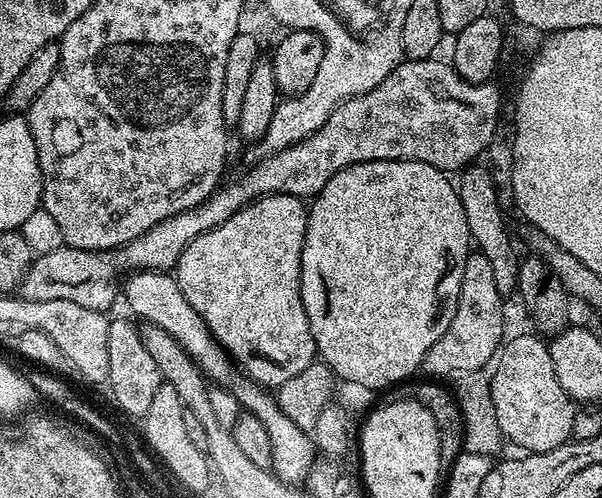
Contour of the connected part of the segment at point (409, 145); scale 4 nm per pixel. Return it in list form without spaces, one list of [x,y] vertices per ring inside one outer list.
[[[440,58],[405,59],[397,64],[395,70],[385,80],[378,82],[374,90],[350,98],[337,106],[328,115],[323,126],[314,130],[314,134],[310,134],[302,142],[291,144],[286,150],[265,155],[262,158],[264,160],[250,169],[245,176],[238,177],[233,184],[225,183],[217,187],[216,191],[211,192],[198,206],[158,222],[158,226],[134,238],[134,242],[126,242],[120,248],[113,248],[111,252],[87,252],[59,246],[60,248],[52,248],[41,256],[39,253],[28,267],[28,272],[20,283],[18,295],[30,302],[75,302],[77,306],[86,306],[86,310],[107,313],[108,307],[121,295],[122,277],[125,274],[137,270],[166,272],[175,269],[176,263],[180,261],[182,250],[186,250],[186,246],[190,246],[194,238],[214,230],[214,226],[222,226],[226,218],[232,218],[234,214],[238,214],[238,210],[242,210],[254,200],[262,199],[263,196],[286,194],[314,198],[320,193],[322,186],[326,186],[326,182],[330,182],[334,174],[338,174],[338,170],[346,170],[346,166],[375,160],[417,160],[426,162],[445,174],[453,174],[452,172],[456,171],[459,173],[485,155],[487,147],[490,146],[490,138],[494,138],[496,127],[502,122],[500,92],[494,85],[495,83],[492,82],[487,84],[466,82],[466,78],[459,76],[451,63],[444,61],[443,64]]]

